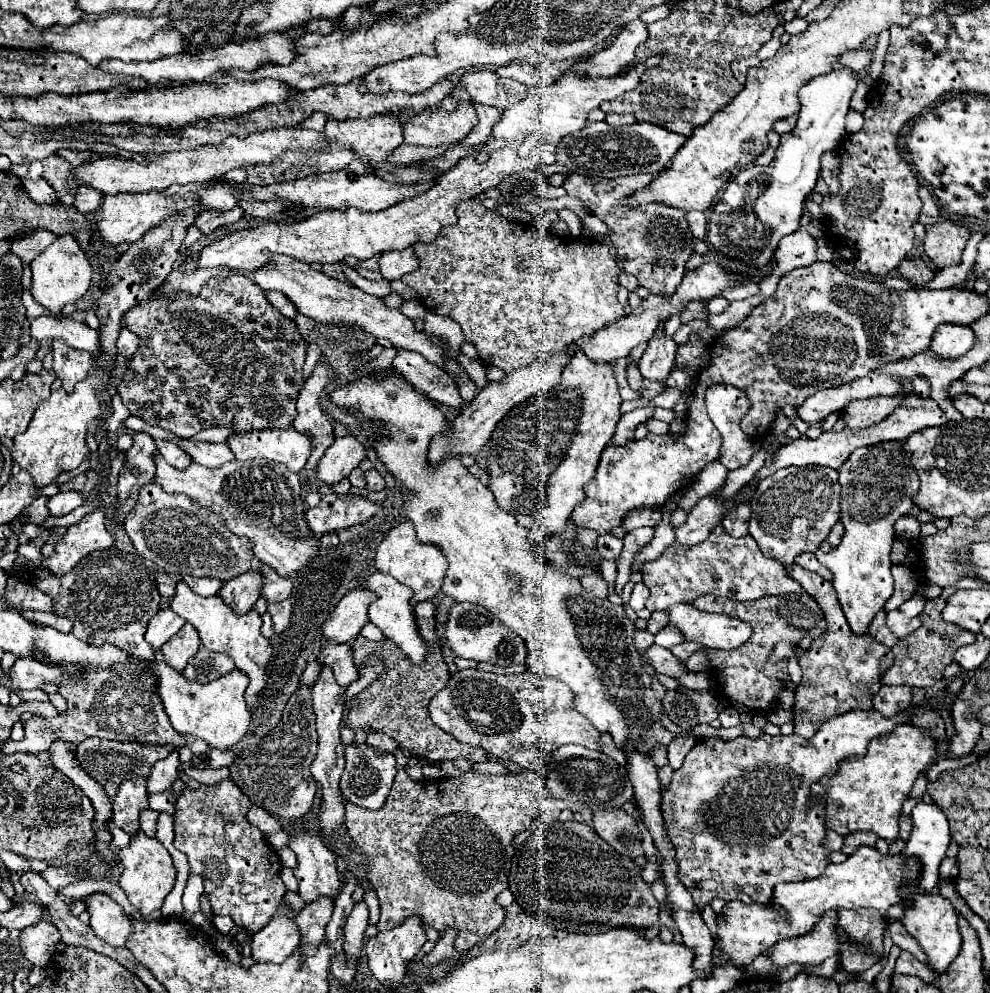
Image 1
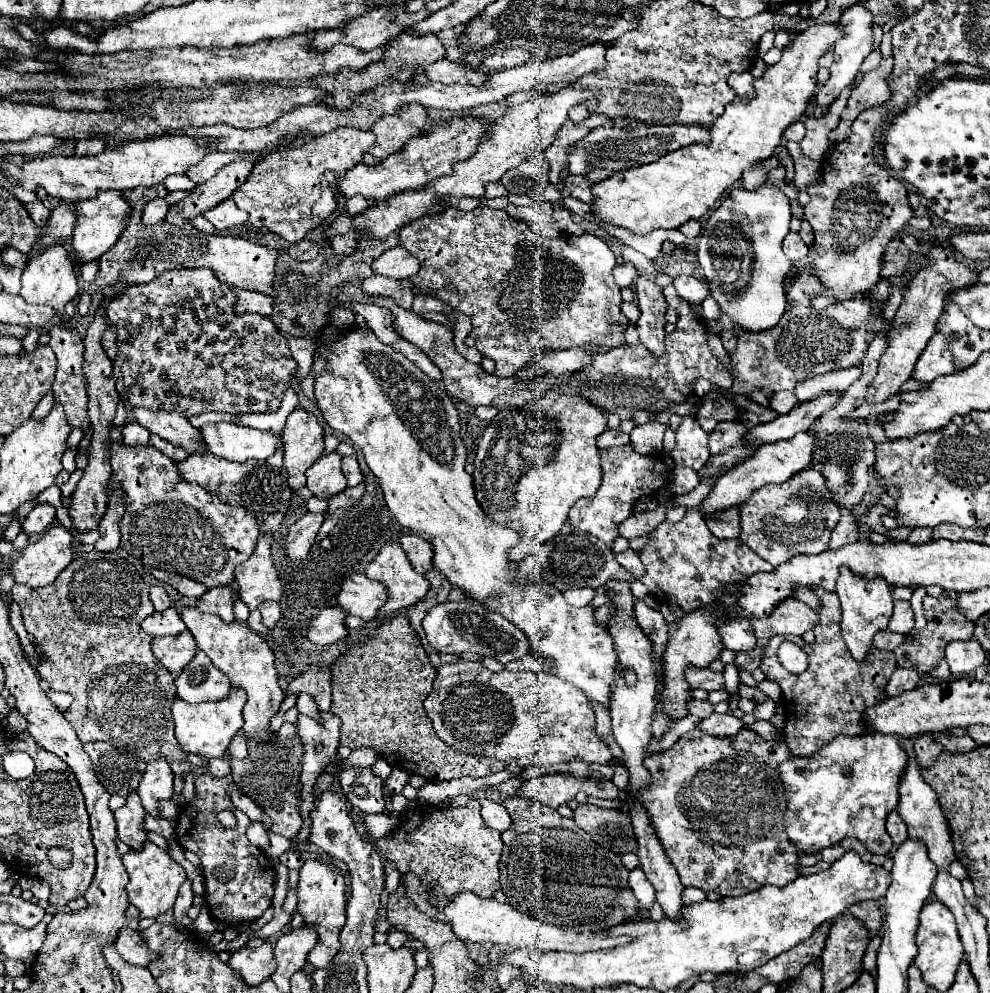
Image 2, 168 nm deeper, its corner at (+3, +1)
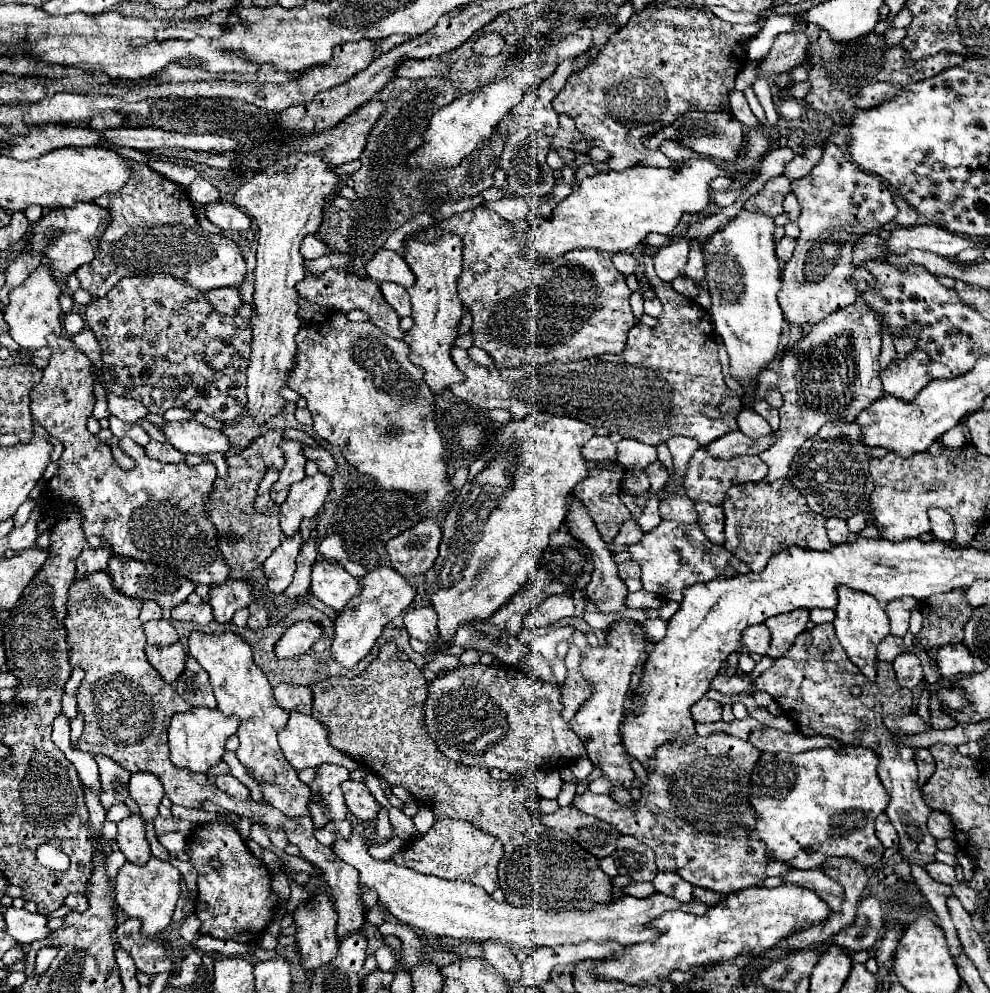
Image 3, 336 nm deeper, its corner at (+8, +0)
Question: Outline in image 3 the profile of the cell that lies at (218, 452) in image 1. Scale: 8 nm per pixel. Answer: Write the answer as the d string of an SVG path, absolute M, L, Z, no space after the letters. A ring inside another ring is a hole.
M107 394L107 402L109 402L111 414L123 422L137 424L145 420L145 416L149 416L149 408L145 408L143 402L133 400L133 398L119 398L115 394Z

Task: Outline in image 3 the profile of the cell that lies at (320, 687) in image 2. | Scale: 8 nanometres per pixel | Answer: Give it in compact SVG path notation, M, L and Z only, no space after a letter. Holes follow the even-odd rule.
M279 684L275 686L275 700L283 710L299 710L303 714L311 714L313 708L313 696L311 688L295 686L295 684Z

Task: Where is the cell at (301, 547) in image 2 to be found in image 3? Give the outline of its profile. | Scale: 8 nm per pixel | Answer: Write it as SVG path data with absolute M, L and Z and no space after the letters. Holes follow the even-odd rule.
M297 532L293 538L285 538L273 550L273 554L263 562L267 586L271 592L275 592L275 594L285 592L285 588L291 584L293 572L295 572L295 560L299 556L301 546L303 546L301 532Z

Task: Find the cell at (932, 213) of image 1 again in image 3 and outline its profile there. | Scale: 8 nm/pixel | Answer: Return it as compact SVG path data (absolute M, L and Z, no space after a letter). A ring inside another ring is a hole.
M895 196L895 204L899 208L899 214L895 216L895 222L899 226L915 226L919 222L919 214L915 208L911 208L903 196Z

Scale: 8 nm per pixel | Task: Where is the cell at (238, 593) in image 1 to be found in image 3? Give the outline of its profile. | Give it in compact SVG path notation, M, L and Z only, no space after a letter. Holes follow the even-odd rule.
M183 602L177 608L171 610L171 618L173 620L187 620L187 622L197 622L197 624L209 624L213 622L213 610L209 608L207 602L201 604L189 604Z

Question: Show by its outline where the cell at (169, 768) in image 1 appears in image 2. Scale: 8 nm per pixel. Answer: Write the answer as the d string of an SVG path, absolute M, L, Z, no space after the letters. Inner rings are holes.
M158 759L146 765L146 771L140 779L136 793L140 795L142 805L148 815L160 817L158 803L162 799L172 797L172 779L174 779L174 773L170 771L170 765L164 759Z

